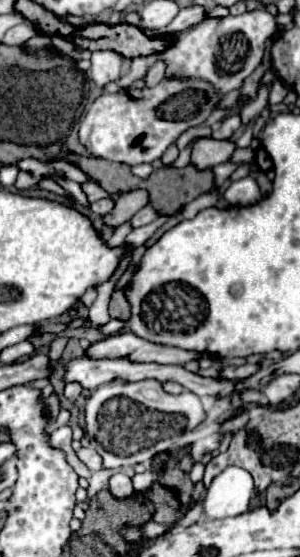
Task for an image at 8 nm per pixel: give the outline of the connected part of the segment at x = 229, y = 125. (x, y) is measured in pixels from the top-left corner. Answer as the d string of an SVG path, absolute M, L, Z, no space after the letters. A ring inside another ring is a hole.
M234 112L234 114L230 114L228 118L222 120L220 130L218 132L212 132L212 136L218 138L218 140L228 140L238 130L238 126L240 126L240 114Z

